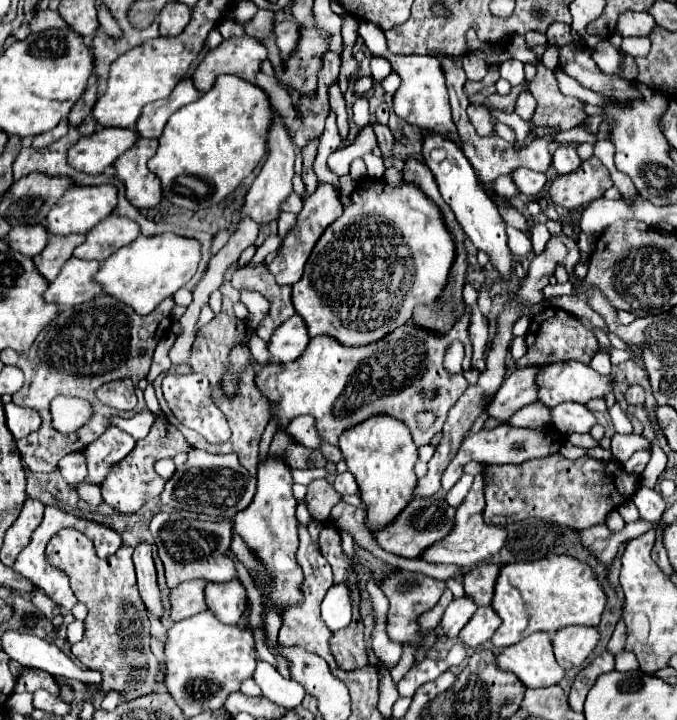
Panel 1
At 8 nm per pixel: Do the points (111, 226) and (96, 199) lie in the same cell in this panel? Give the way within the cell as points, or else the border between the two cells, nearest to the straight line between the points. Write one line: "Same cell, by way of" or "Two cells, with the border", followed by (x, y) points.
Two cells, with the border (86, 234), (88, 234), (97, 224), (100, 224), (100, 221), (103, 221), (104, 219), (106, 219), (106, 217), (113, 215), (113, 212), (116, 211)

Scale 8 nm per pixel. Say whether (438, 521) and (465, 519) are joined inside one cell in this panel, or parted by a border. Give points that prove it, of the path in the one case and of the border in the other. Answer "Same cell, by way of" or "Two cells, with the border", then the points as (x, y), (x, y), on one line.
Two cells, with the border (429, 547), (438, 541), (442, 541), (444, 537), (447, 537), (447, 534), (452, 532), (456, 522), (457, 508)

